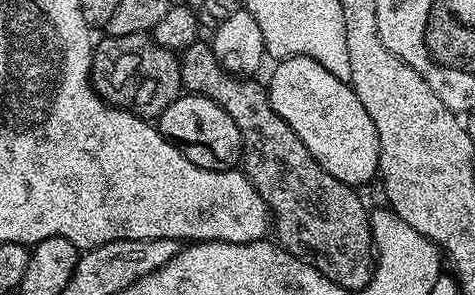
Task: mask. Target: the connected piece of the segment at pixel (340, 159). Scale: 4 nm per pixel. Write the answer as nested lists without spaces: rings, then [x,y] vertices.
[[[283,57],[275,65],[278,66],[268,80],[270,102],[276,115],[280,115],[280,119],[300,135],[300,143],[312,151],[312,159],[345,185],[362,187],[365,181],[373,177],[375,180],[380,155],[376,123],[349,84],[311,57]]]

